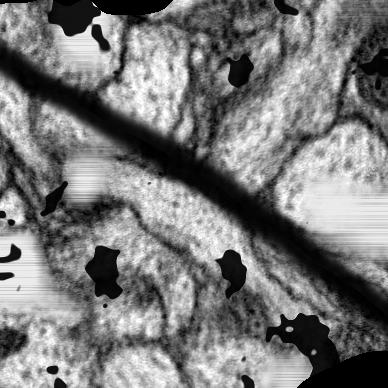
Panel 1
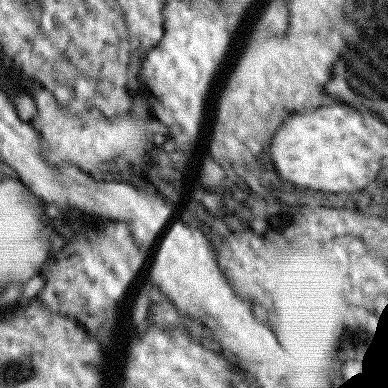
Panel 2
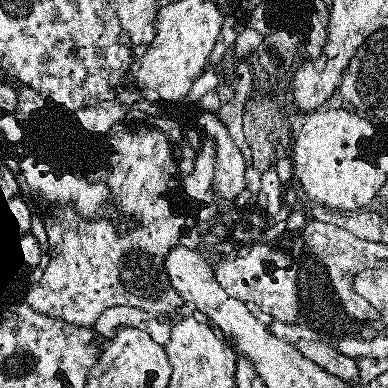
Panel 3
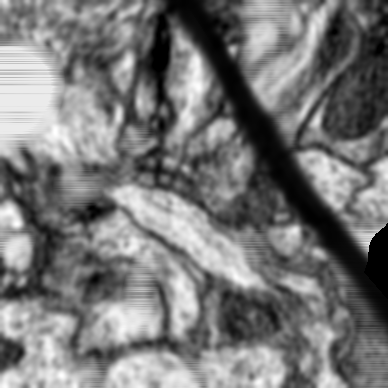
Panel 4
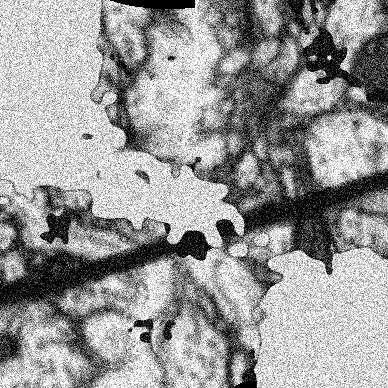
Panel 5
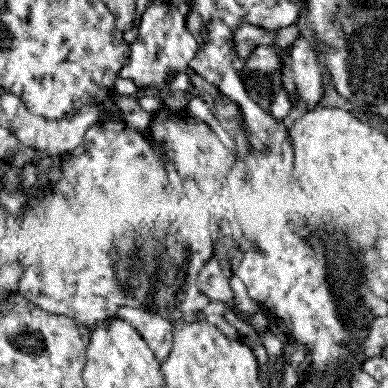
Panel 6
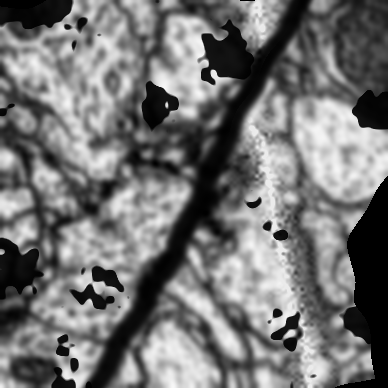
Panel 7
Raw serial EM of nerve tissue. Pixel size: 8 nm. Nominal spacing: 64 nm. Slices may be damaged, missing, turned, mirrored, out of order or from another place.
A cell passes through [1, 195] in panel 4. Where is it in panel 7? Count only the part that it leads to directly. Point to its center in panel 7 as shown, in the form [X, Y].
[13, 201]

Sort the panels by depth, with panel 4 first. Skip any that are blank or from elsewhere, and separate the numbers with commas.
4, 1, 2, 5, 3, 7, 6

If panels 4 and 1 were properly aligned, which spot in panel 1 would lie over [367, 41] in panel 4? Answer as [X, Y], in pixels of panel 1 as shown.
[378, 17]

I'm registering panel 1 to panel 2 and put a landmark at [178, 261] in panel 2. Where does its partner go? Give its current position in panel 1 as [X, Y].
[215, 241]

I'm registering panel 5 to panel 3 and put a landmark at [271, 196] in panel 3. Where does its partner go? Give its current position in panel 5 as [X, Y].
[287, 185]

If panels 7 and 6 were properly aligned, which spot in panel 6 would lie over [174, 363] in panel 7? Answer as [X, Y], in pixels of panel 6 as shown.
[204, 370]

